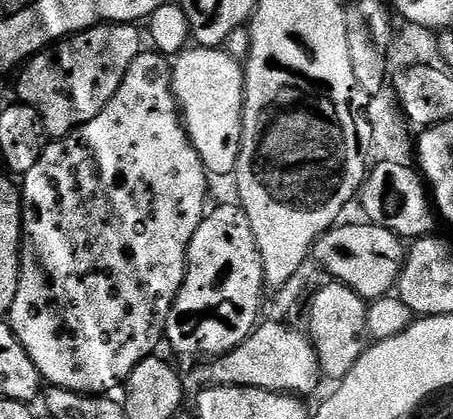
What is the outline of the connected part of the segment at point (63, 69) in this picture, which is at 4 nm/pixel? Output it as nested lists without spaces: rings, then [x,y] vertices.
[[[101,23],[43,49],[28,58],[19,70],[16,93],[23,104],[34,107],[49,138],[67,137],[78,127],[90,123],[114,99],[118,87],[130,71],[130,63],[142,52],[142,29],[136,23]]]

